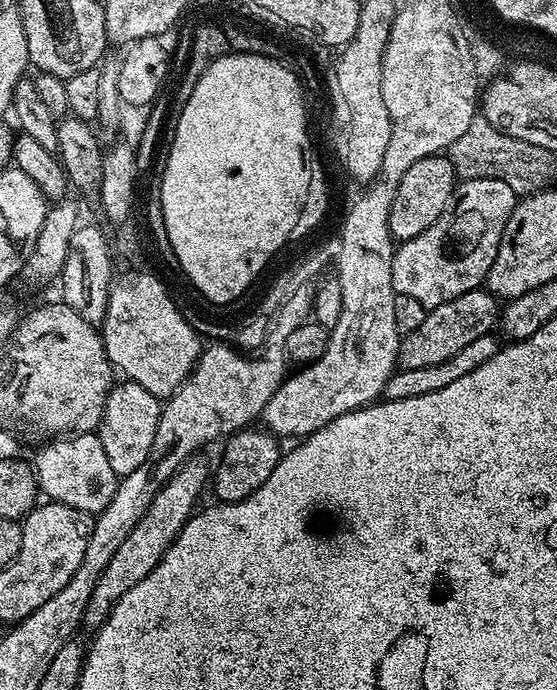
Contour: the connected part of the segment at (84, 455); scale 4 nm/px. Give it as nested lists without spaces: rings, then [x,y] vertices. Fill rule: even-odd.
[[[81,432],[63,438],[52,438],[34,459],[36,482],[49,501],[65,504],[79,512],[98,514],[110,506],[118,477],[110,466],[96,432]]]

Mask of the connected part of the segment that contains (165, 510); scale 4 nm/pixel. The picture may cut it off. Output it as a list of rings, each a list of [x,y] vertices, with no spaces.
[[[193,458],[185,462],[168,479],[166,486],[162,486],[158,494],[154,494],[154,500],[150,502],[146,514],[142,514],[138,526],[134,526],[134,530],[126,534],[126,542],[118,546],[118,554],[114,554],[114,558],[106,562],[106,570],[102,570],[84,611],[82,624],[85,629],[88,627],[89,630],[95,630],[102,627],[110,610],[118,602],[118,598],[122,598],[126,590],[138,586],[138,582],[142,582],[142,578],[146,578],[146,574],[154,570],[154,566],[164,557],[166,550],[176,541],[176,535],[184,529],[184,523],[188,521],[189,516],[193,515],[197,507],[196,499],[203,494],[204,488],[206,492],[209,480],[209,465],[207,468],[200,458]]]

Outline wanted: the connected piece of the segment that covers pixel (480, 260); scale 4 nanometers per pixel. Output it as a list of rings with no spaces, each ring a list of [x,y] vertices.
[[[478,178],[465,180],[457,187],[454,199],[447,212],[430,226],[430,230],[422,230],[414,238],[403,241],[393,254],[393,290],[398,296],[414,298],[422,302],[426,309],[442,306],[442,302],[450,302],[450,298],[458,298],[458,294],[466,294],[470,290],[481,287],[490,274],[490,266],[494,266],[494,258],[498,254],[498,246],[504,237],[506,222],[512,211],[516,209],[518,193],[506,186],[506,182],[494,178]]]

